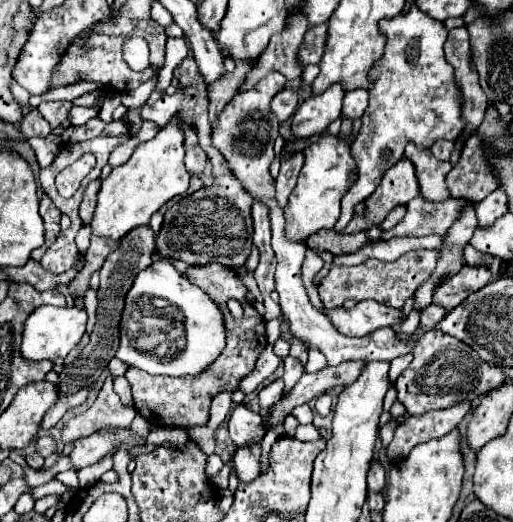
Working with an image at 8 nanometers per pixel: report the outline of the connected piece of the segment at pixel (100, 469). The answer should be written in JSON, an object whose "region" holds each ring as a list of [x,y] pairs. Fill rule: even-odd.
{"region":[[[109,453],[94,465],[80,469],[77,472],[79,484],[82,489],[87,487],[87,485],[96,484],[104,473],[113,468],[113,454]]]}

